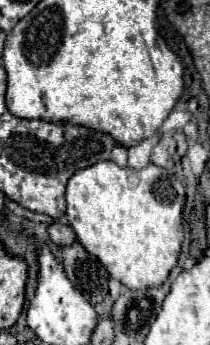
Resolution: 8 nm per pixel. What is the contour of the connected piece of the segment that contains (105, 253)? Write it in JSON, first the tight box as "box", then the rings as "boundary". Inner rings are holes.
{"box":[67,161,183,289],"boundary":[[[99,161],[77,171],[67,183],[67,217],[77,241],[129,289],[161,287],[167,281],[181,253],[183,203],[183,183],[157,165],[135,171]]]}

